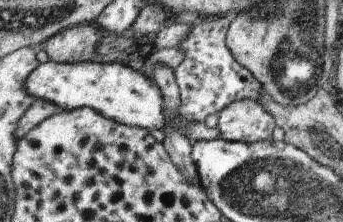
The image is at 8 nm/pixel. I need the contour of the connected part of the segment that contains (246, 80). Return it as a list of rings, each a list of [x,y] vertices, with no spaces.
[[[206,17],[204,21],[198,21],[192,25],[190,35],[184,43],[180,43],[176,49],[186,49],[186,61],[176,69],[176,77],[182,91],[182,107],[178,109],[182,121],[188,123],[202,123],[212,113],[222,113],[236,101],[244,99],[260,99],[260,89],[264,87],[258,77],[244,67],[234,53],[228,47],[228,33],[230,33],[232,17]]]

